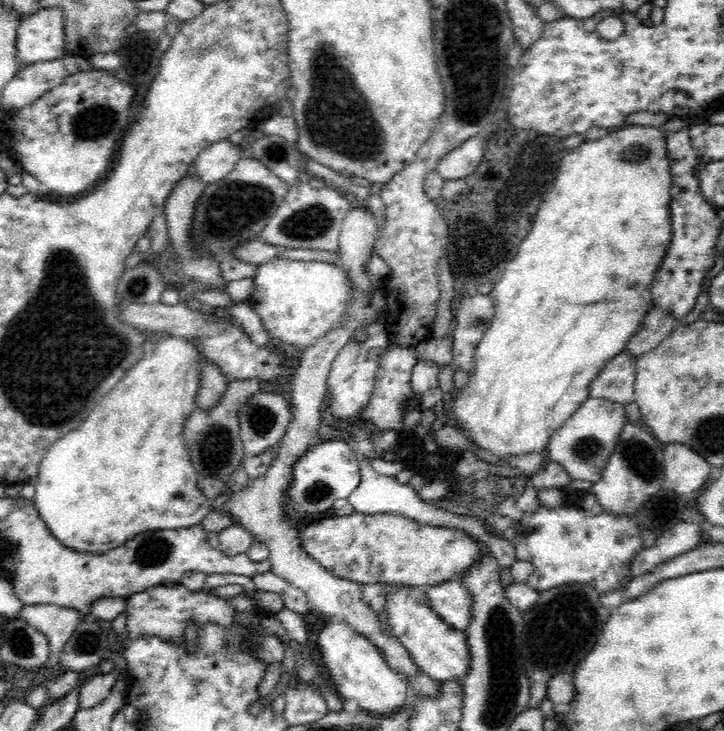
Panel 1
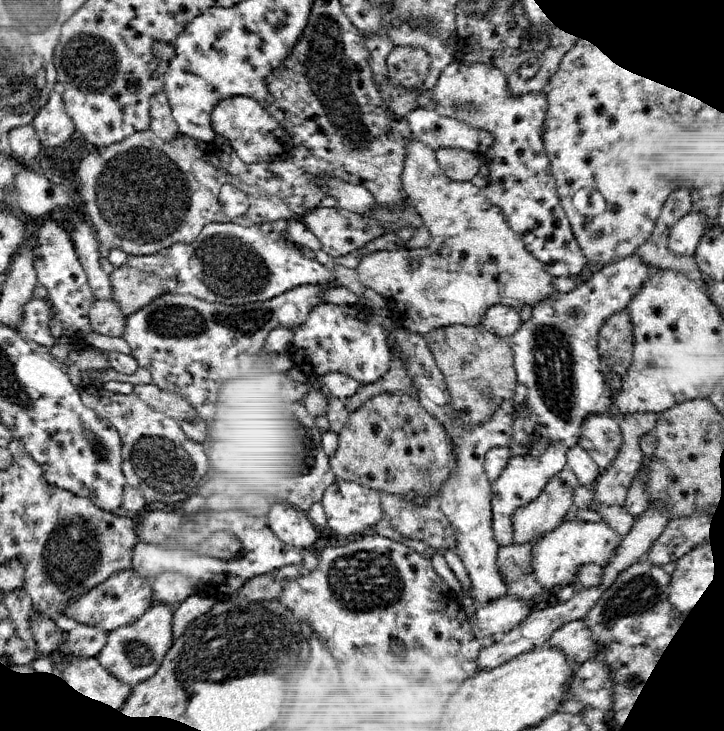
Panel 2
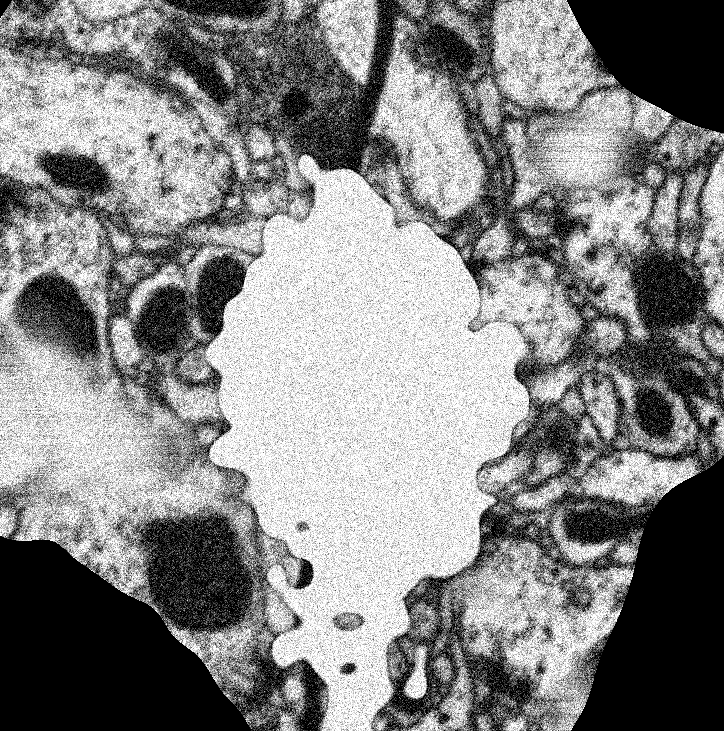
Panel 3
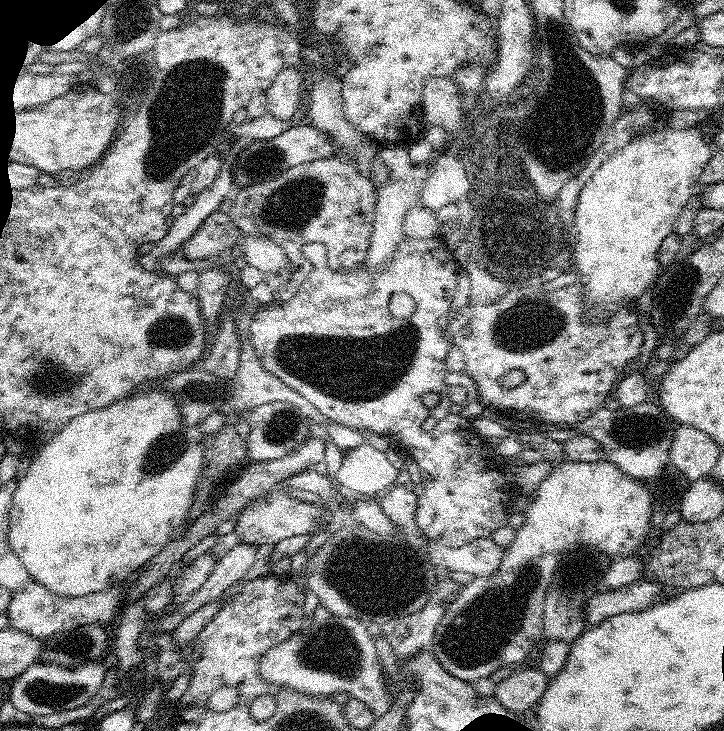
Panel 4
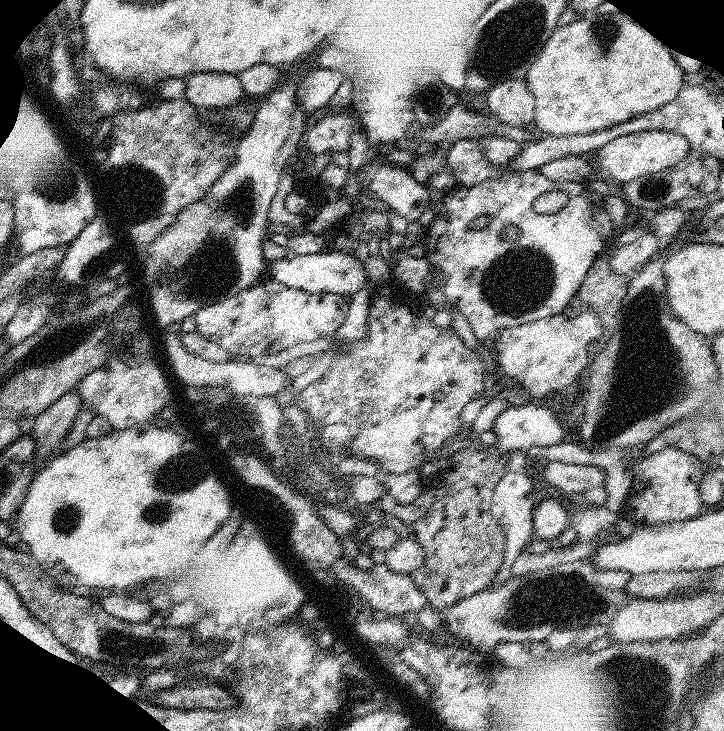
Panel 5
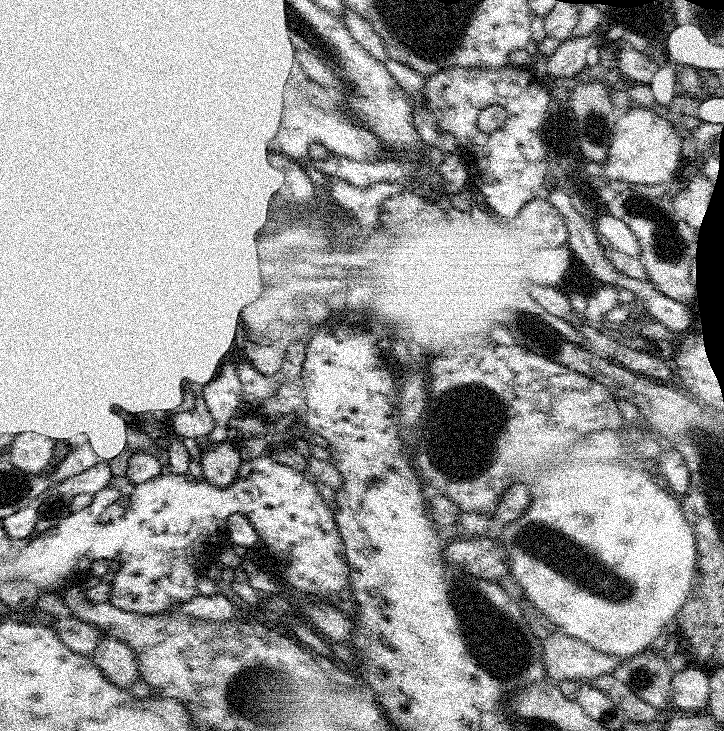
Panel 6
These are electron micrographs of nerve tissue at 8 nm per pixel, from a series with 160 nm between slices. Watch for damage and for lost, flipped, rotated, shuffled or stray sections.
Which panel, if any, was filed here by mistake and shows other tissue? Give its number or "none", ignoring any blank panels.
2

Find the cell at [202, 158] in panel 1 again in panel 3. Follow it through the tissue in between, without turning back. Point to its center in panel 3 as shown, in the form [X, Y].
[125, 349]

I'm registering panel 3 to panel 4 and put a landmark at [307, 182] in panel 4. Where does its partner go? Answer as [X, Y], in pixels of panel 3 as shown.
[206, 270]

